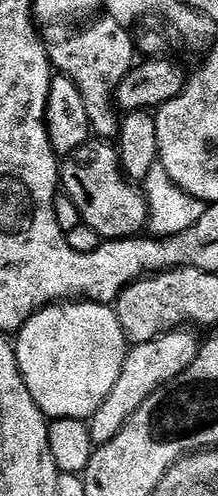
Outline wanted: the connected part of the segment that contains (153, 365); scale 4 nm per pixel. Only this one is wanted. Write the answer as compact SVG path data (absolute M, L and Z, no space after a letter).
M190 329L167 331L165 335L131 346L127 350L124 369L120 369L120 377L116 385L112 385L112 393L108 393L100 409L96 409L96 413L88 420L90 436L95 445L107 443L112 437L116 437L128 417L132 417L132 413L136 413L136 409L140 409L140 405L148 401L153 391L171 383L180 373L184 373L184 369L188 369L188 365L192 365L192 361L196 361L200 339L193 333L195 334Z

